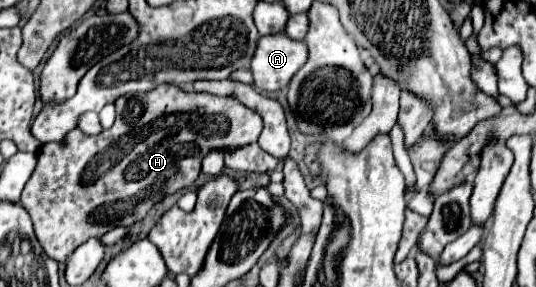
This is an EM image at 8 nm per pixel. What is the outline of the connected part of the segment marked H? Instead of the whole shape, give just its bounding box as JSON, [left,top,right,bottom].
[21,85,263,263]

